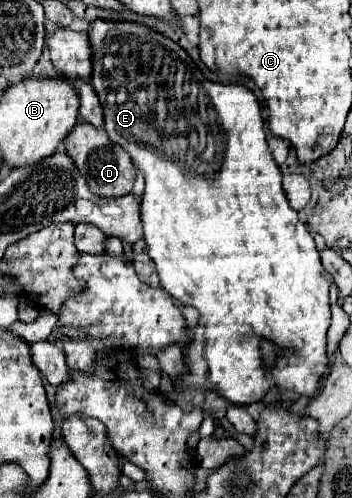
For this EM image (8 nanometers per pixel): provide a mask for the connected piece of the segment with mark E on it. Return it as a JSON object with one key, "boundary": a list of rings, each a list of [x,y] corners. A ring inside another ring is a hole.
{"boundary":[[[96,20],[96,22],[90,24],[88,36],[90,36],[92,52],[94,52],[94,74],[92,74],[92,80],[90,80],[90,82],[92,82],[94,90],[98,92],[100,102],[102,102],[102,108],[104,108],[104,130],[108,132],[108,136],[110,136],[112,142],[120,144],[120,146],[130,154],[134,166],[136,166],[138,170],[142,170],[142,172],[144,172],[144,178],[146,178],[146,190],[144,190],[144,196],[142,196],[142,226],[144,226],[144,240],[146,240],[146,244],[148,244],[146,252],[148,252],[148,256],[150,256],[150,258],[154,260],[154,264],[156,264],[158,276],[160,276],[160,286],[162,286],[174,300],[178,300],[178,304],[182,304],[182,306],[194,306],[194,308],[200,312],[198,324],[192,328],[192,334],[186,334],[186,348],[184,348],[186,372],[180,376],[180,386],[176,386],[176,382],[172,380],[174,392],[176,392],[176,394],[184,394],[184,396],[180,396],[180,400],[184,400],[184,402],[188,402],[188,404],[192,404],[192,406],[200,406],[200,404],[204,402],[204,392],[206,392],[206,390],[214,390],[220,398],[224,398],[226,402],[230,402],[230,404],[234,404],[234,406],[250,406],[250,404],[262,402],[264,396],[266,396],[272,388],[280,390],[282,400],[292,400],[292,398],[286,396],[286,392],[294,392],[298,398],[300,398],[300,396],[304,396],[304,398],[316,396],[316,392],[318,392],[318,388],[320,388],[320,380],[322,380],[322,376],[326,374],[326,370],[328,370],[328,366],[330,366],[328,352],[326,352],[326,334],[328,334],[328,328],[330,328],[330,286],[332,286],[334,280],[332,280],[332,276],[322,268],[322,264],[320,264],[320,252],[318,252],[316,246],[314,246],[312,234],[310,234],[308,228],[298,220],[296,212],[290,208],[288,198],[286,198],[286,194],[284,194],[284,190],[282,190],[282,174],[280,174],[280,168],[278,168],[278,164],[274,162],[274,158],[272,158],[272,154],[270,154],[270,148],[268,148],[268,142],[266,142],[266,134],[264,134],[264,122],[262,122],[262,116],[260,116],[260,104],[258,104],[256,96],[254,96],[248,88],[244,88],[244,86],[240,86],[240,84],[216,84],[216,82],[206,80],[206,78],[202,76],[202,72],[196,68],[196,64],[192,62],[192,58],[188,56],[186,50],[182,50],[176,42],[168,40],[168,38],[162,36],[162,34],[152,32],[152,30],[146,28],[146,26],[140,26],[140,24],[134,24],[134,22],[104,22],[104,20]],[[262,340],[270,340],[270,342],[278,348],[278,350],[276,350],[276,362],[274,362],[272,368],[268,368],[268,372],[264,370],[264,362],[262,362],[262,350],[260,350],[260,342],[262,342]]]}

